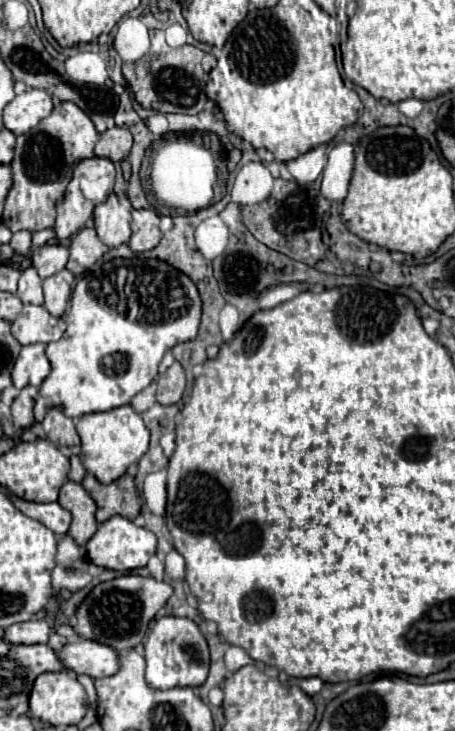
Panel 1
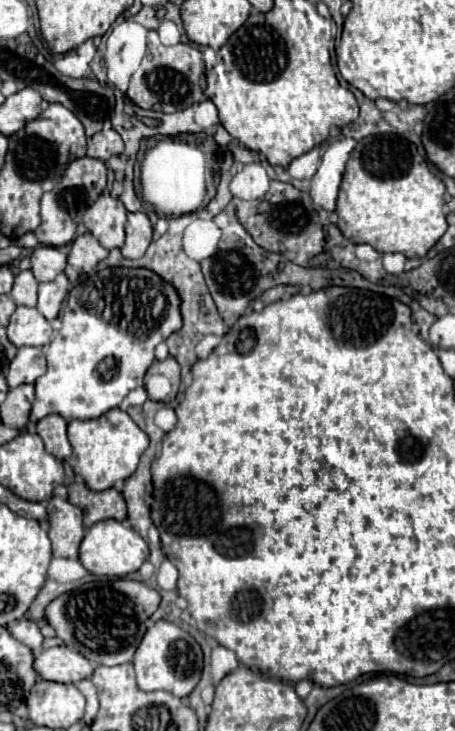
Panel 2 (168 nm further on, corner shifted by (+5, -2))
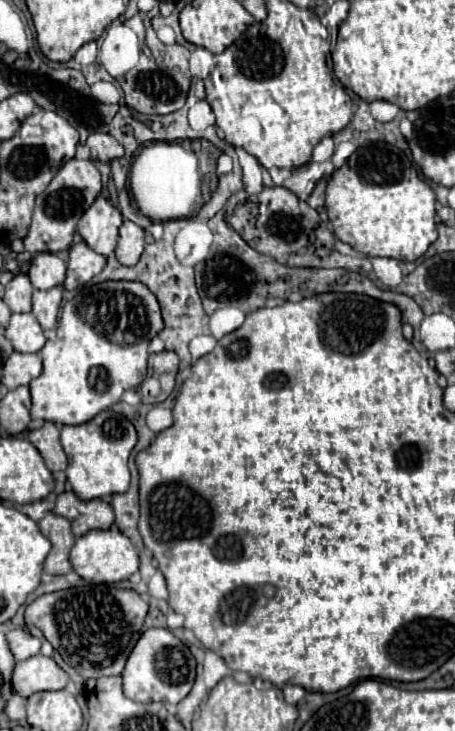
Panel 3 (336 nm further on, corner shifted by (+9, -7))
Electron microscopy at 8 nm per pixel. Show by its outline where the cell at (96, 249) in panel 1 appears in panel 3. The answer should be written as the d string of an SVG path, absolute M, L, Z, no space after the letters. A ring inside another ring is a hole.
M77 243L69 249L69 263L67 267L77 275L79 283L89 283L103 267L107 259L95 253L87 243Z

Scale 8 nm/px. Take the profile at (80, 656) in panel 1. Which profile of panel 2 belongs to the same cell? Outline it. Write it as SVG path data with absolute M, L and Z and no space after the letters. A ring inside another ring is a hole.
M55 646L43 650L35 658L35 670L53 682L71 682L79 684L83 678L91 678L95 664L89 662L83 654L69 650L69 646Z

